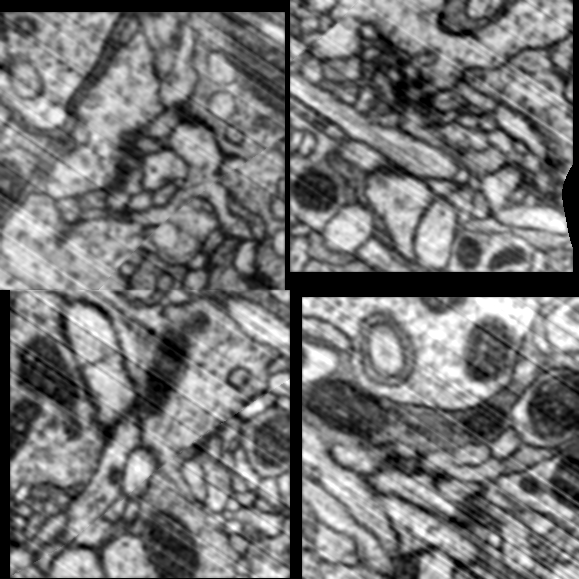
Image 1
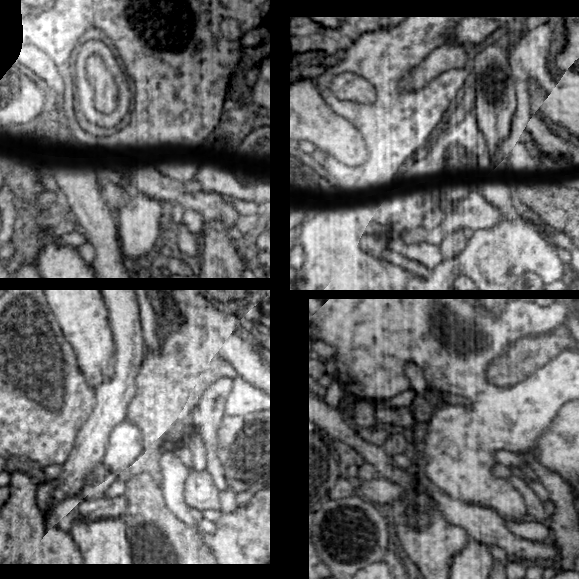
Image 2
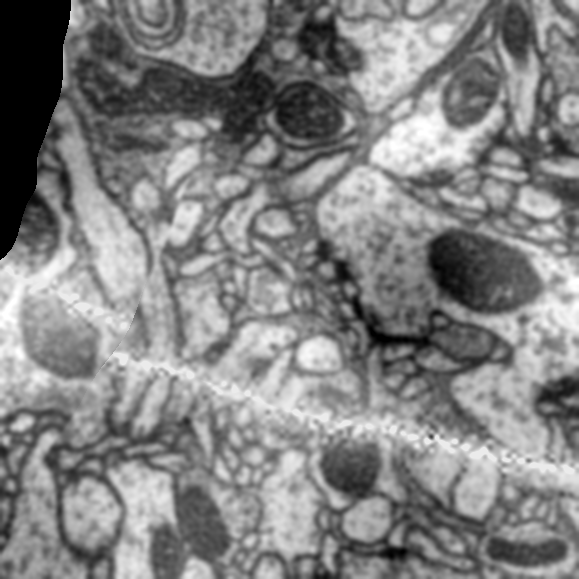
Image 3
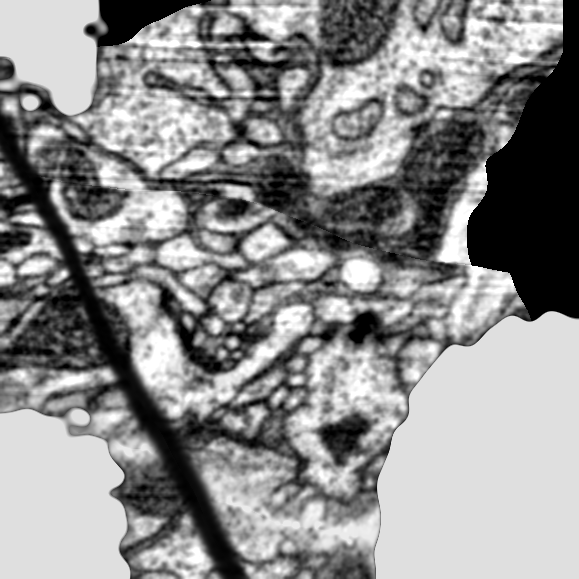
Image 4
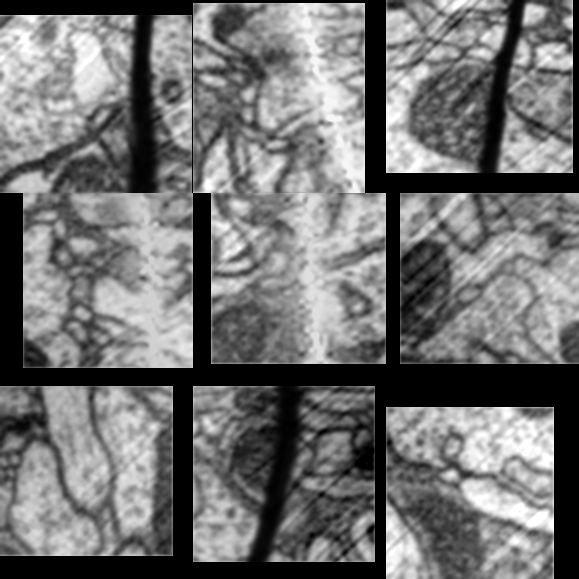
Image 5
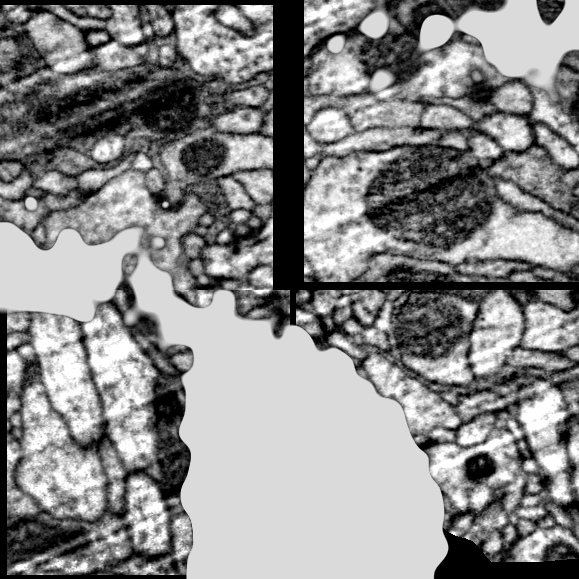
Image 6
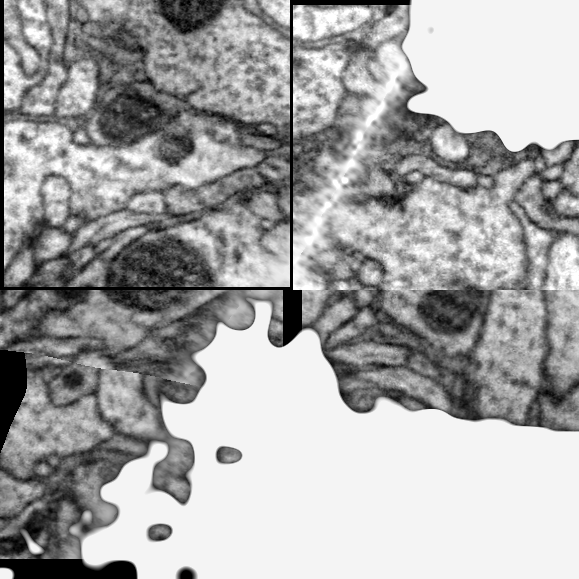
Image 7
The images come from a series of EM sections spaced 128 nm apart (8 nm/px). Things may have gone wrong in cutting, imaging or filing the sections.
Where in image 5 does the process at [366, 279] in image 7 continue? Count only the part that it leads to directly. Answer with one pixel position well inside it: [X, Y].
[81, 284]

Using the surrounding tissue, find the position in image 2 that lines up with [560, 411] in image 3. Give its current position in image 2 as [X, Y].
[532, 475]

